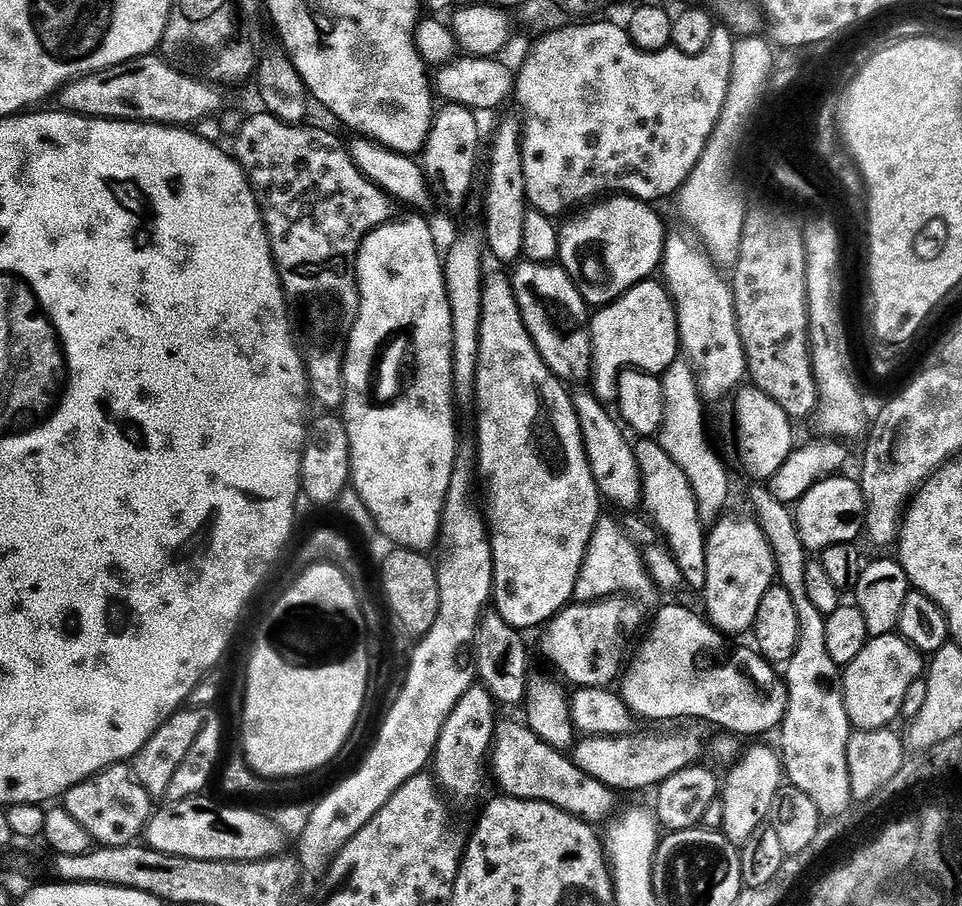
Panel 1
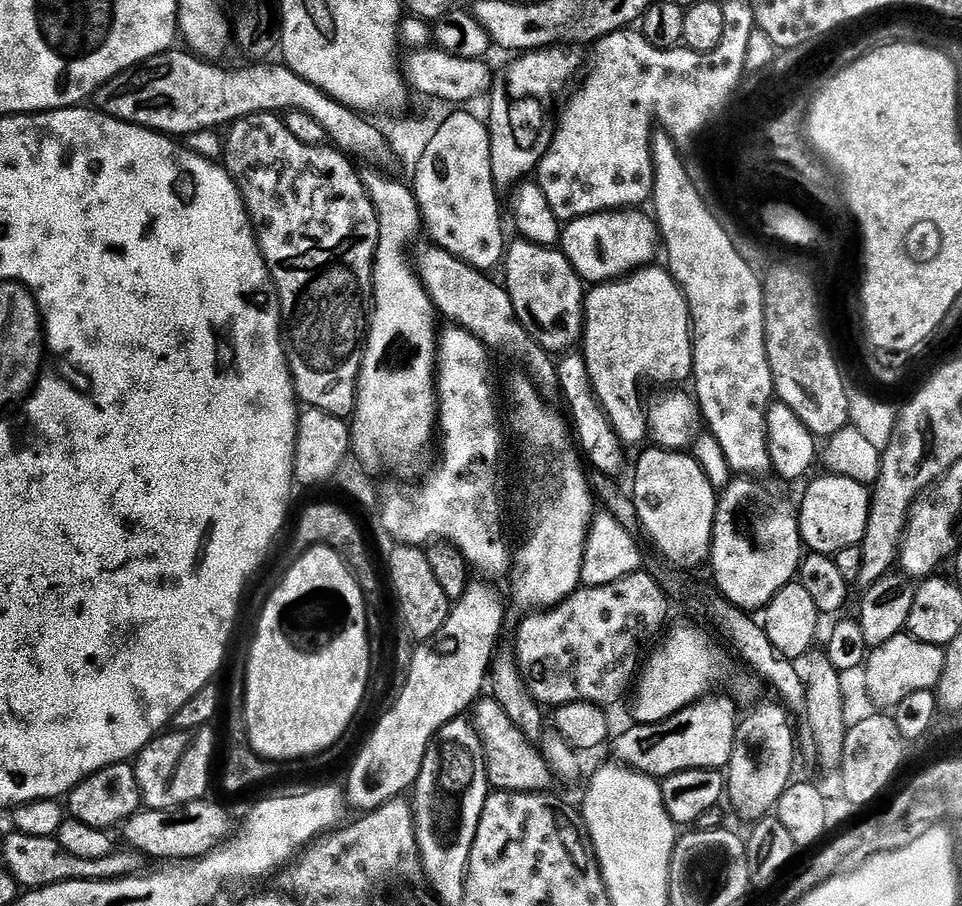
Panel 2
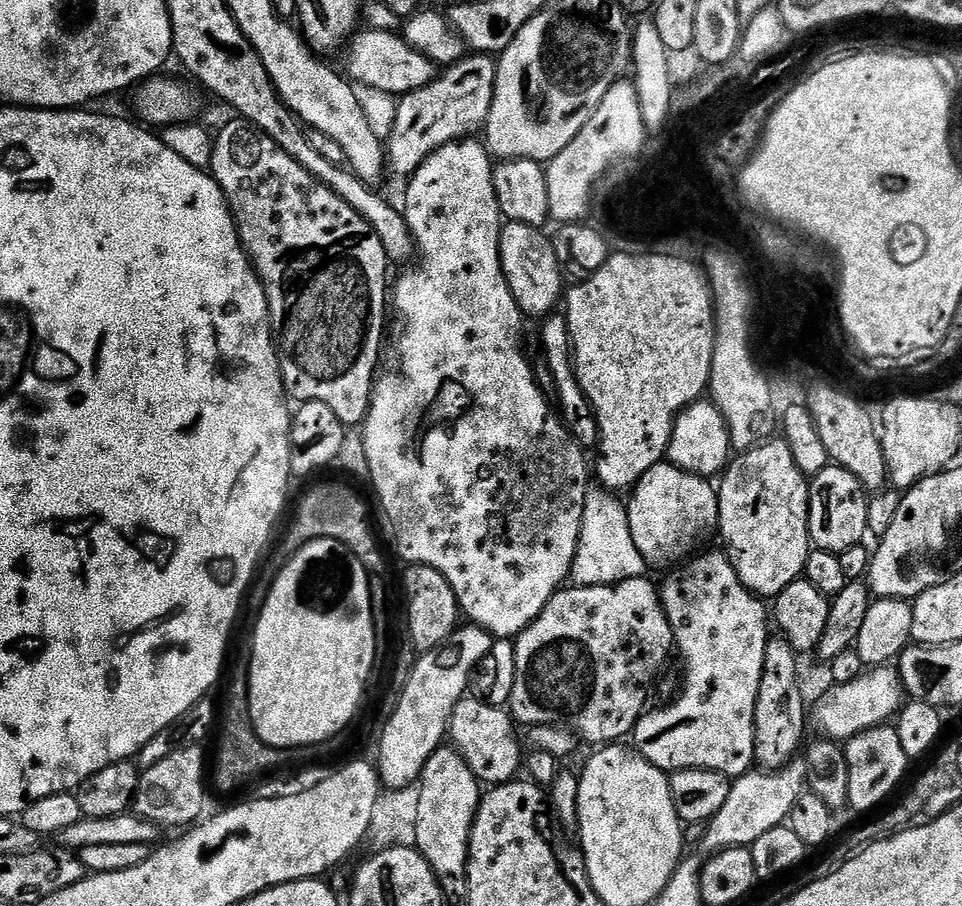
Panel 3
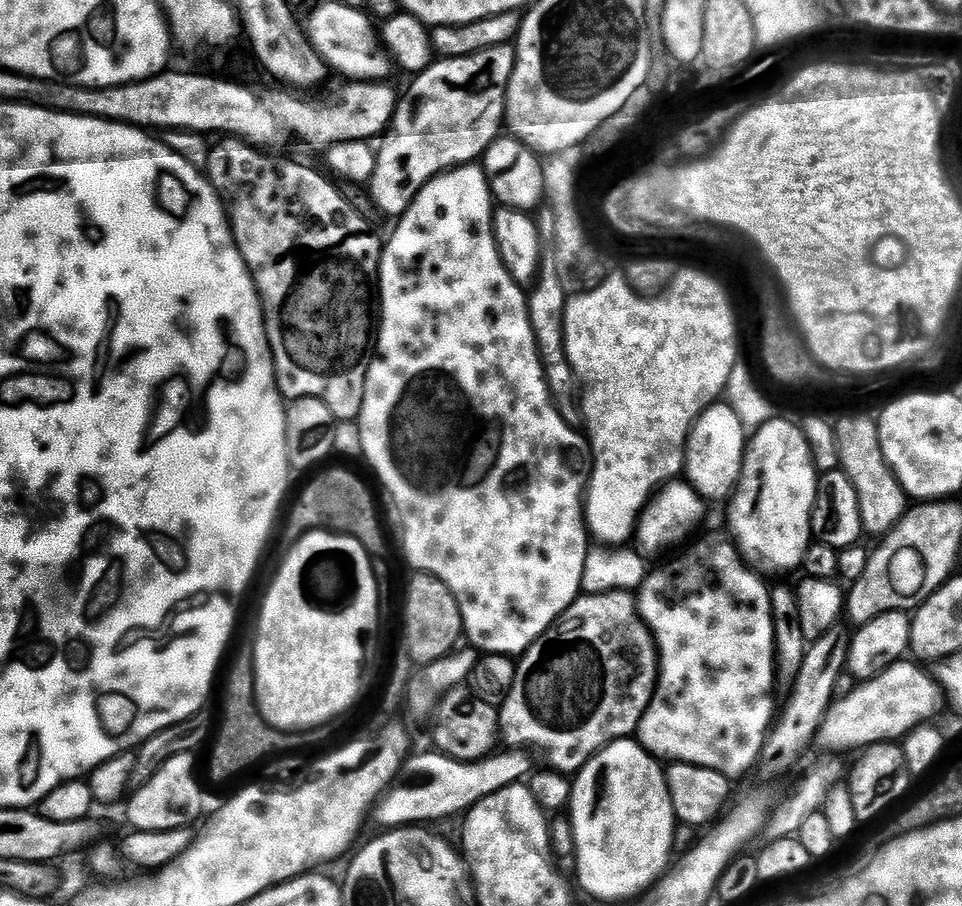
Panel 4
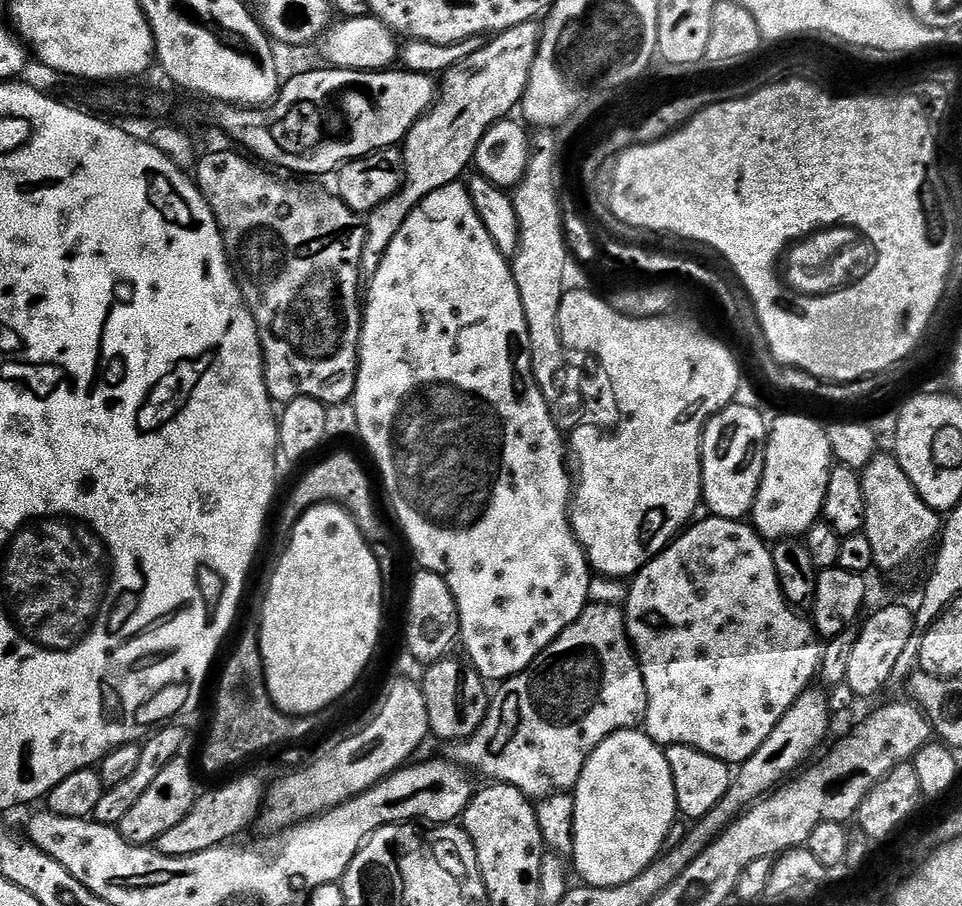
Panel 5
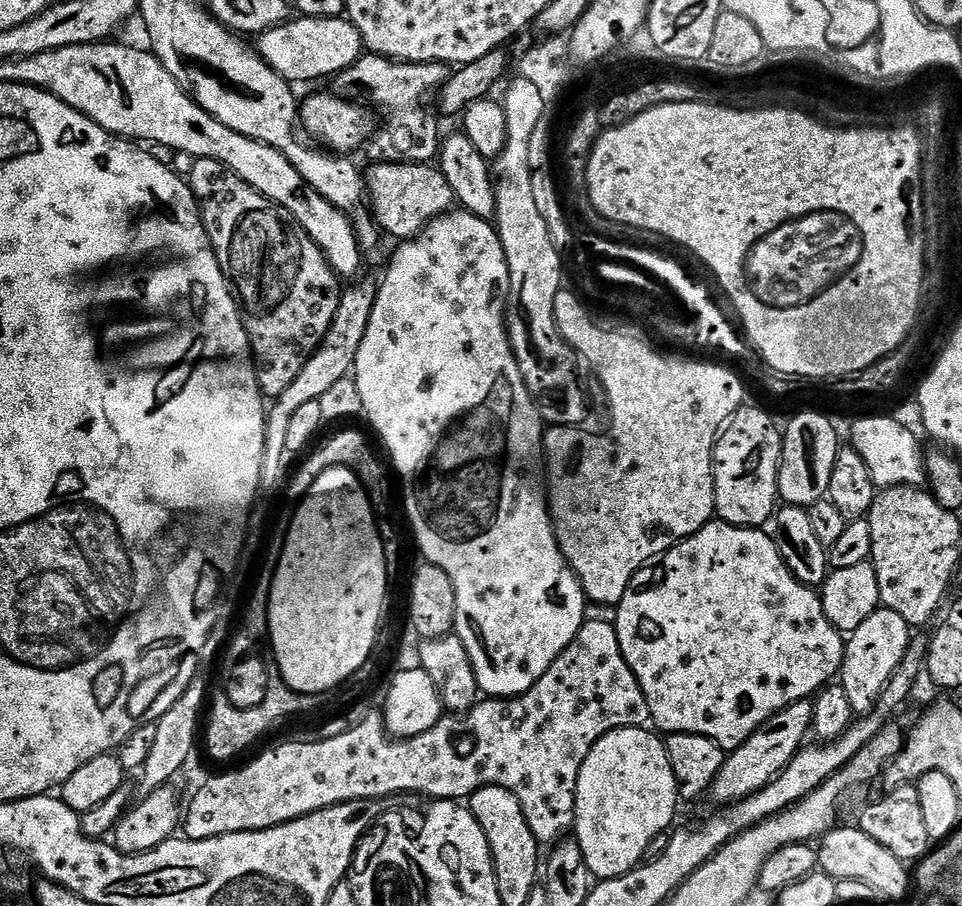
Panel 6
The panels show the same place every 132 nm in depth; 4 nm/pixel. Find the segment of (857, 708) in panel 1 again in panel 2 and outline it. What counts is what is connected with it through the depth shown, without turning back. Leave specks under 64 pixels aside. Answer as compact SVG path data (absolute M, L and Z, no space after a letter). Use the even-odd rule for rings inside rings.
M901 634L890 642L877 644L868 653L862 665L864 688L880 710L895 710L902 698L914 694L914 690L935 689L944 669L945 649L938 644L927 644L913 636Z

